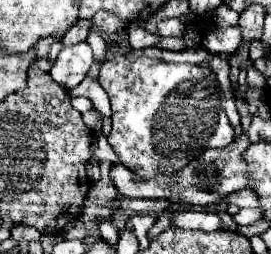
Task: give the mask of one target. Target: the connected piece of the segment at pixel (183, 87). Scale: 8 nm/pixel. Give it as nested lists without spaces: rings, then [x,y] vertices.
[[[123,57],[101,65],[99,83],[107,91],[113,111],[113,129],[107,141],[119,155],[121,165],[135,171],[143,179],[151,179],[159,171],[171,175],[193,161],[193,157],[199,157],[205,149],[225,147],[233,139],[233,129],[225,115],[225,95],[209,67],[197,63],[153,61],[149,57]]]

